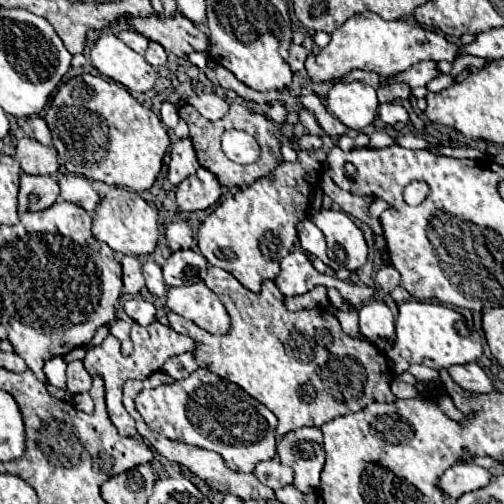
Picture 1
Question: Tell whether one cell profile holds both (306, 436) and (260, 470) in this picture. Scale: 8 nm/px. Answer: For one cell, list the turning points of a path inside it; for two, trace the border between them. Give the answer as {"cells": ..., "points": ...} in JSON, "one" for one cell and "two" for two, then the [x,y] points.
{"cells":"two","points":[[276,456],[280,458],[281,463],[283,463],[283,465],[286,465],[287,467],[291,467],[291,469],[293,469],[293,484]]}

